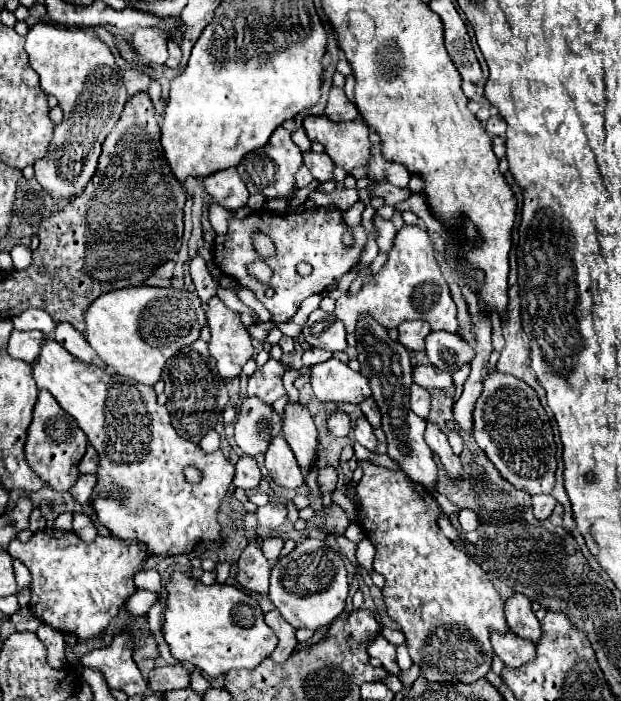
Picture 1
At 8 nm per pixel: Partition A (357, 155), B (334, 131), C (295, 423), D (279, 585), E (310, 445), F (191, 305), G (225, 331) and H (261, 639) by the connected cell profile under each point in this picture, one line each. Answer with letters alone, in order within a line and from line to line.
A B
C E
D
F
G
H

